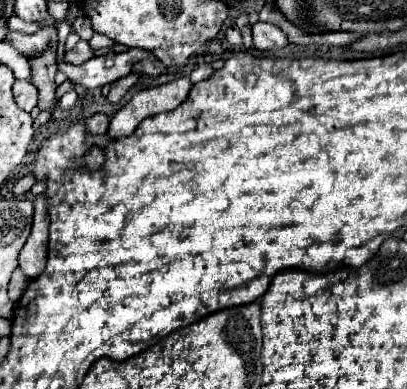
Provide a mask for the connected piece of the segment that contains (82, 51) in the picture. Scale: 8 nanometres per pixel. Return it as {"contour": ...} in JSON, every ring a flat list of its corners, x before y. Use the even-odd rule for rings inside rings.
{"contour":[[79,40,79,42,75,44,75,48,73,48,69,54,63,56,63,60,65,60,65,62,71,62,71,64,83,64,85,60,89,60,89,58,93,58,93,56,95,56,95,50,89,46,89,42]]}

